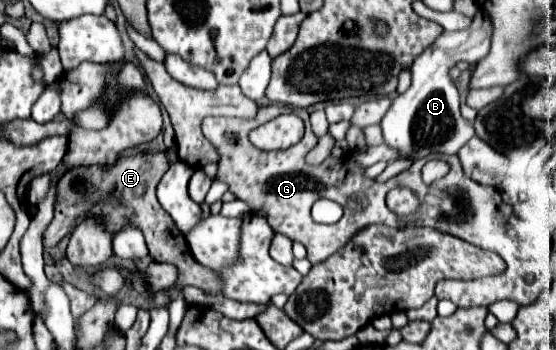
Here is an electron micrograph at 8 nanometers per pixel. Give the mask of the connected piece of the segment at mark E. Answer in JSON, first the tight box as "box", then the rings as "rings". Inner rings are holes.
{"box":[43,152,219,294],"rings":[[[139,152],[133,156],[121,156],[117,162],[113,162],[113,166],[79,166],[67,170],[57,182],[55,216],[43,234],[43,246],[57,246],[65,234],[71,234],[87,218],[103,220],[103,226],[111,236],[121,232],[127,224],[133,224],[143,232],[151,258],[155,262],[167,262],[177,268],[177,288],[197,286],[207,294],[219,294],[213,272],[193,258],[193,254],[187,250],[185,236],[157,202],[155,188],[167,170],[169,164],[163,152]]]}

